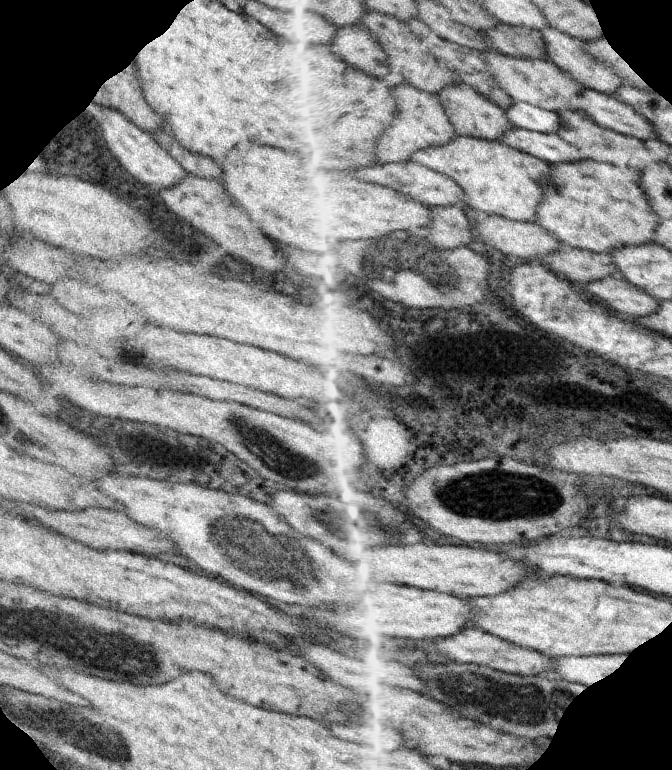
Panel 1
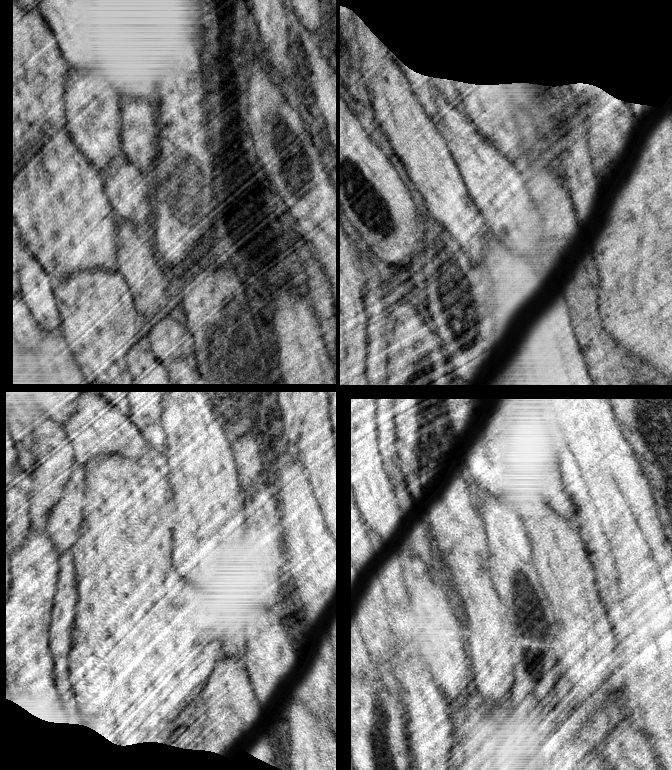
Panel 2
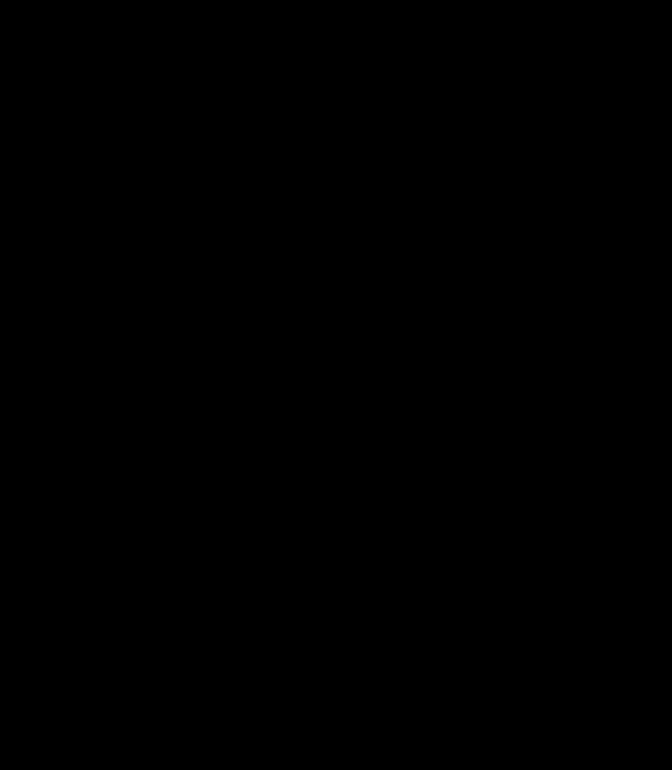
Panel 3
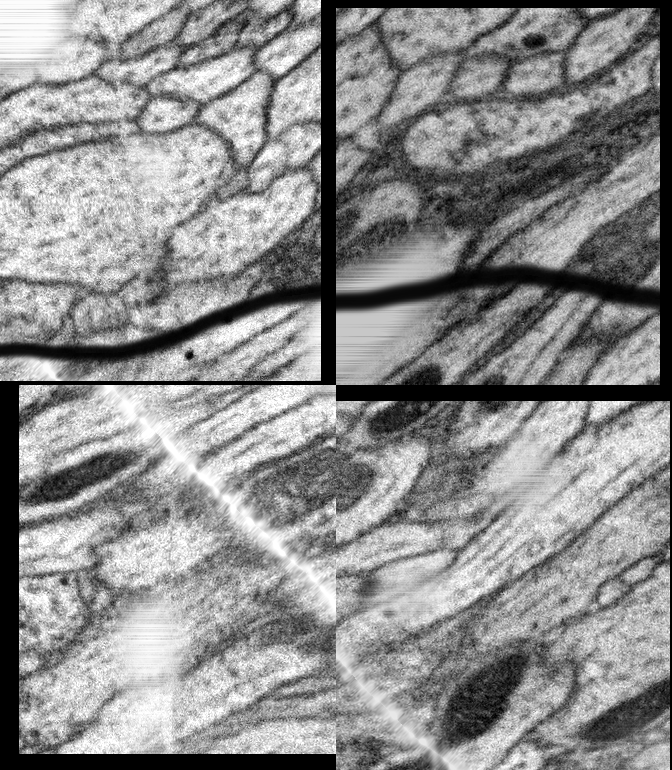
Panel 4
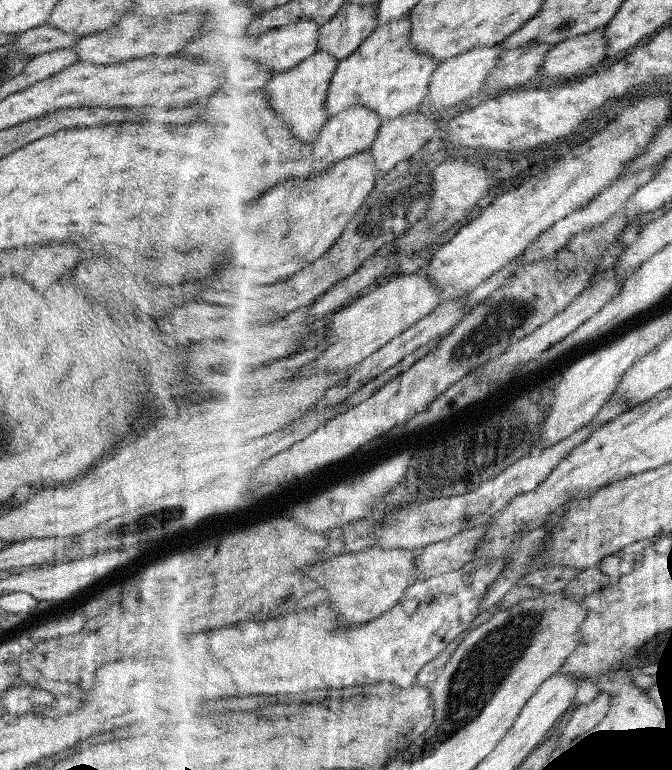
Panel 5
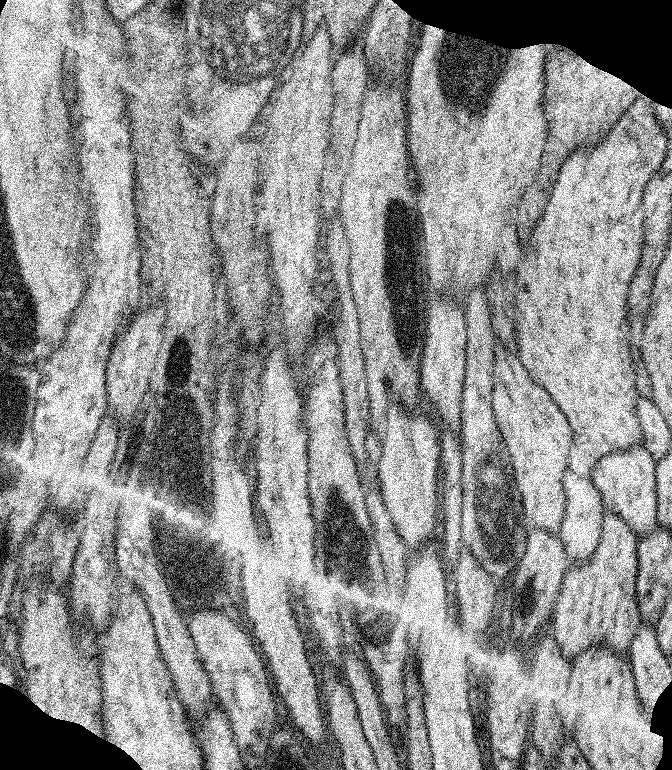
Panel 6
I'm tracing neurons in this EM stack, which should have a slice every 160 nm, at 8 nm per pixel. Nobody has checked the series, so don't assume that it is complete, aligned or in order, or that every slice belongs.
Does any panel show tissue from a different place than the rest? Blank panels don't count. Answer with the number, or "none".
none

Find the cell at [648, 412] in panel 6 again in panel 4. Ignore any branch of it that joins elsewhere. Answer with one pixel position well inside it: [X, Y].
[162, 114]

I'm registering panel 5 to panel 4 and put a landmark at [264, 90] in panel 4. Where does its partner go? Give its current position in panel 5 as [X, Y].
[308, 85]

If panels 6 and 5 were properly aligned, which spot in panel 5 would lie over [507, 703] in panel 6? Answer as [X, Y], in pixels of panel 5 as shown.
[547, 99]

